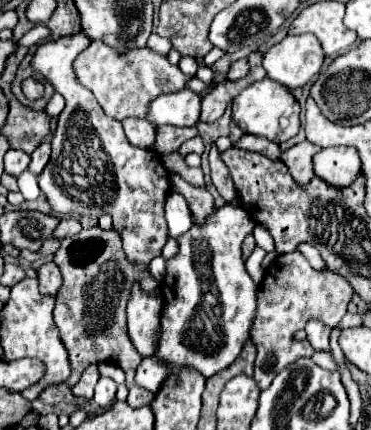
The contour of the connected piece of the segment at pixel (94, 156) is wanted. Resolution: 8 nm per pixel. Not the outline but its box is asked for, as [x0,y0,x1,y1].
[32,34,170,264]

